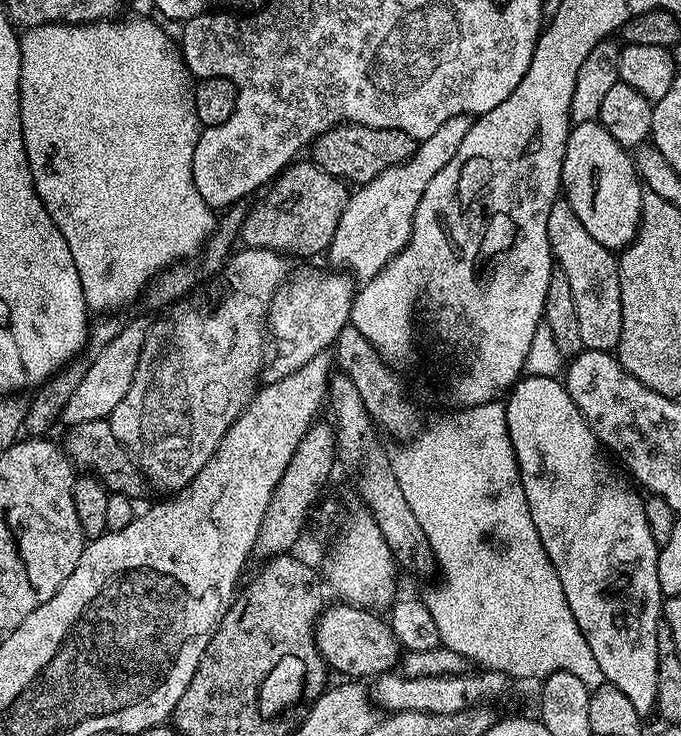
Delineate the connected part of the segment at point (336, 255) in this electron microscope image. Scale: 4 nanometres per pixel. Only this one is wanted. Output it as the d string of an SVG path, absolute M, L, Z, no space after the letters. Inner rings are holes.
M434 135L419 141L416 152L409 160L382 170L382 174L368 184L359 185L349 195L327 255L332 256L334 263L345 264L357 281L374 279L406 246L418 202L422 202L422 194L426 194L426 186L430 186L434 174L438 174L438 170L442 170L452 157L453 149L447 148L440 139L439 135Z

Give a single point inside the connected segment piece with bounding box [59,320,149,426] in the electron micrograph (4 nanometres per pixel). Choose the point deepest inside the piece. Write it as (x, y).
(110, 374)

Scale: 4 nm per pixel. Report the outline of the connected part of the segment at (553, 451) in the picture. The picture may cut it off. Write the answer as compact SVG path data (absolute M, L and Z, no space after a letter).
M525 375L517 380L507 393L504 409L506 410L506 426L510 434L510 442L514 446L514 454L518 462L522 490L526 490L526 502L530 506L530 518L534 518L538 538L542 542L542 546L545 547L546 554L558 574L558 582L562 582L562 594L566 594L570 614L574 614L574 622L578 622L578 630L582 630L582 634L590 646L590 654L594 654L594 659L598 661L598 666L602 670L605 681L618 686L618 690L622 690L622 694L626 694L626 698L630 698L634 710L638 710L640 717L648 718L648 715L653 715L656 712L658 626L662 623L662 597L658 586L658 554L660 548L650 534L650 522L646 522L646 510L644 509L644 500L641 493L623 475L620 477L612 469L613 461L606 455L600 440L590 430L586 418L578 410L574 398L570 398L570 394L564 389L563 383L557 377Z

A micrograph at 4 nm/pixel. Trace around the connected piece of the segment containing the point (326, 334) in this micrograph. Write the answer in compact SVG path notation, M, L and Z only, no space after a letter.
M304 268L281 287L268 307L267 331L280 340L280 357L272 364L272 376L279 378L294 374L320 352L330 348L330 344L341 339L345 328L352 319L353 281L340 276L327 276L320 268Z

